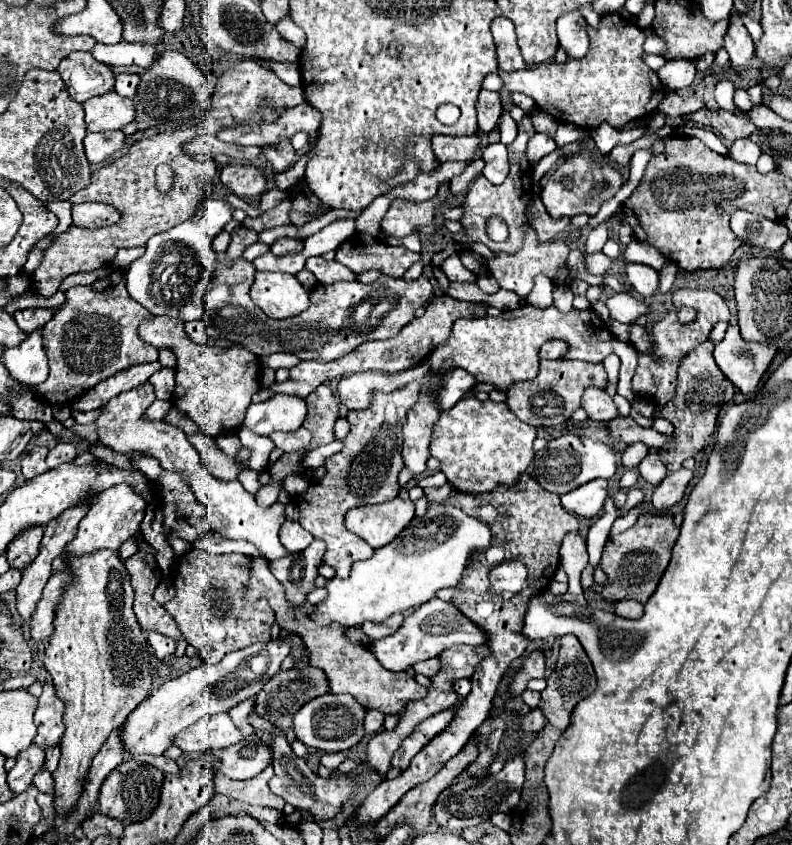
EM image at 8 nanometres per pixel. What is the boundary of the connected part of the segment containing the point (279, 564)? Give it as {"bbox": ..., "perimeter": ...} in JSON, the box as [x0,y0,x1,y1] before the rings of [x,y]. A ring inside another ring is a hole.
{"bbox":[270,540,326,604],"perimeter":[[[314,540],[306,550],[298,554],[286,554],[282,560],[274,560],[270,572],[278,578],[278,582],[286,588],[286,598],[292,604],[304,604],[306,594],[314,590],[314,578],[318,576],[318,566],[322,564],[326,544],[322,540]]]}

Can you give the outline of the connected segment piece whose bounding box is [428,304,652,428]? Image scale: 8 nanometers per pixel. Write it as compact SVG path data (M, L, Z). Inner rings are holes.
M524 304L516 310L504 310L500 316L484 316L484 318L458 318L452 324L452 334L444 340L434 354L430 354L430 368L440 368L444 360L452 358L460 368L468 370L482 382L494 384L498 390L506 390L516 380L532 380L538 374L538 352L540 346L548 340L564 340L568 344L568 352L564 358L568 360L586 360L586 362L602 362L606 356L616 354L620 358L620 396L630 402L630 416L644 428L652 426L650 418L644 418L634 408L634 392L630 388L632 376L635 374L638 352L632 344L620 342L604 324L604 320L596 312L588 310L570 310L568 314L560 312L556 306L550 308L534 308Z

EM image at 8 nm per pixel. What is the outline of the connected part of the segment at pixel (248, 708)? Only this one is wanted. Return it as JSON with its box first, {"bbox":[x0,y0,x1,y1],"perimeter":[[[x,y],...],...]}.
{"bbox":[228,698,255,737],"perimeter":[[[249,698],[239,703],[228,712],[235,725],[241,730],[245,737],[255,732],[254,728],[248,722],[248,715],[253,711],[253,709],[254,700]]]}

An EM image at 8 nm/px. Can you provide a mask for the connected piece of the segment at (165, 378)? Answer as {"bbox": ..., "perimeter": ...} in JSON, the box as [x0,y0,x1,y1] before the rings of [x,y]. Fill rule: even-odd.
{"bbox":[148,368,176,400],"perimeter":[[[160,368],[158,372],[154,372],[148,378],[148,382],[154,386],[154,392],[156,392],[158,400],[172,400],[174,388],[176,388],[174,368]]]}

